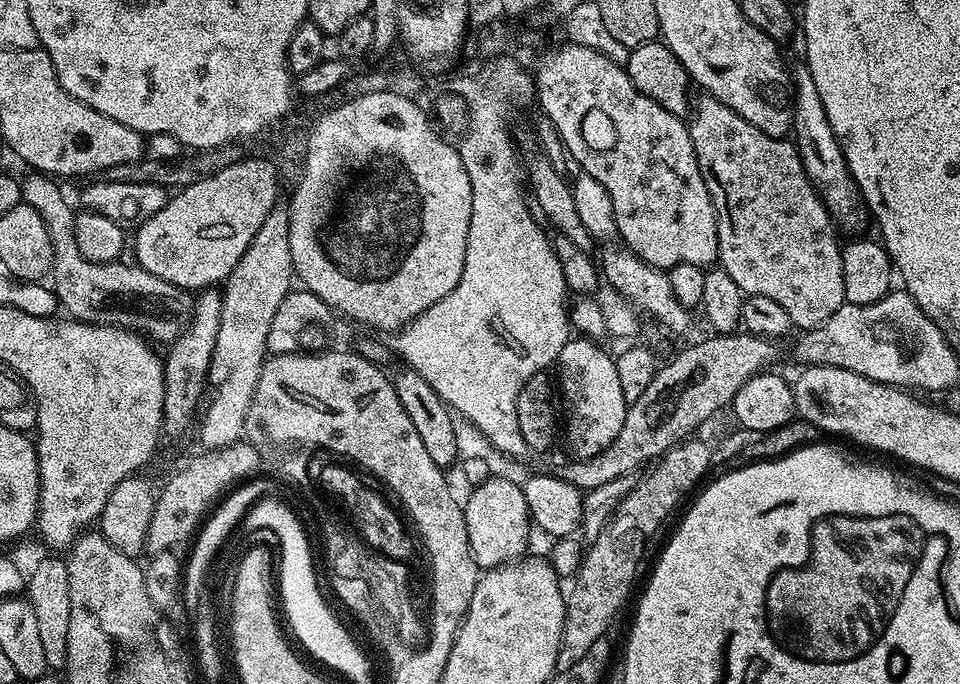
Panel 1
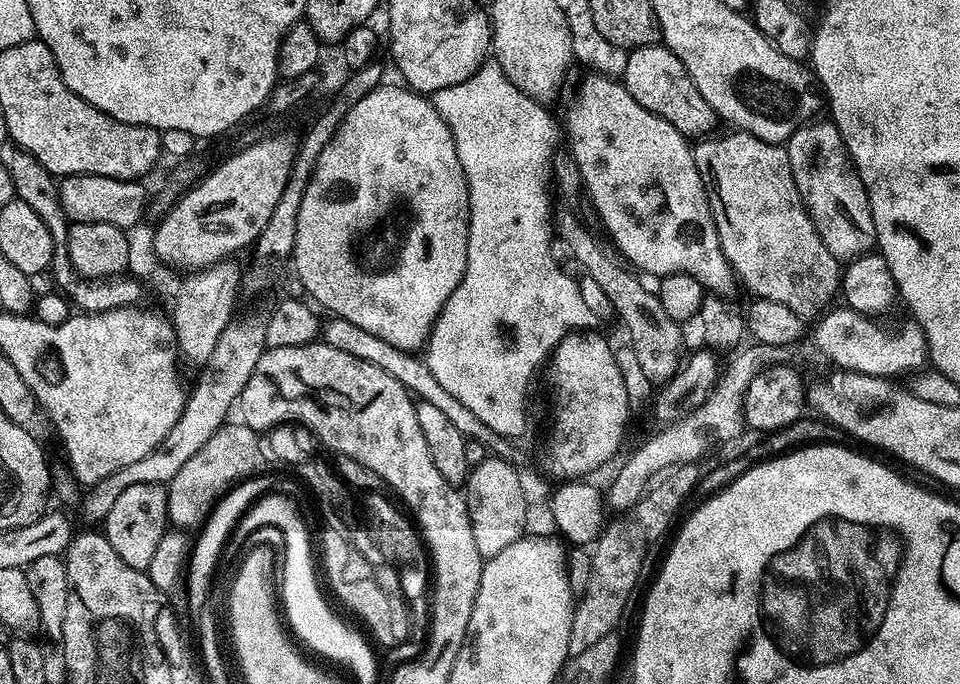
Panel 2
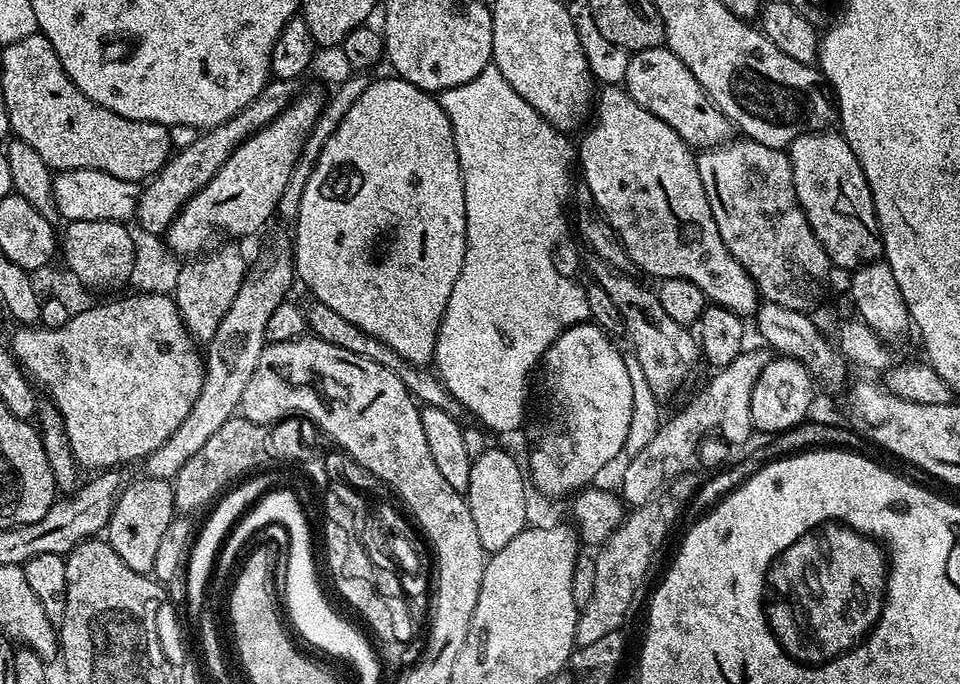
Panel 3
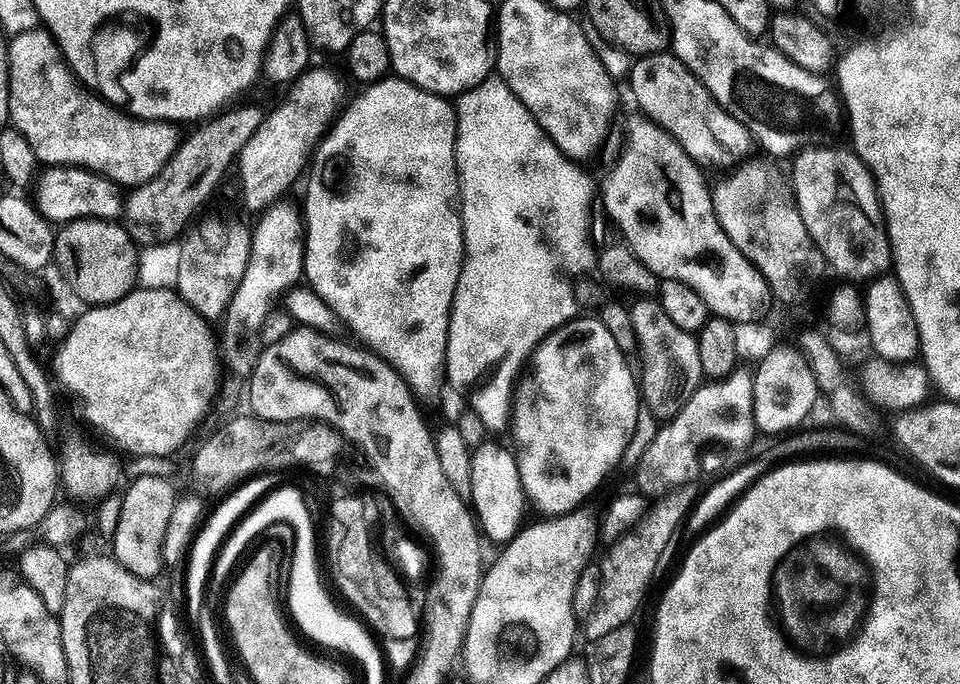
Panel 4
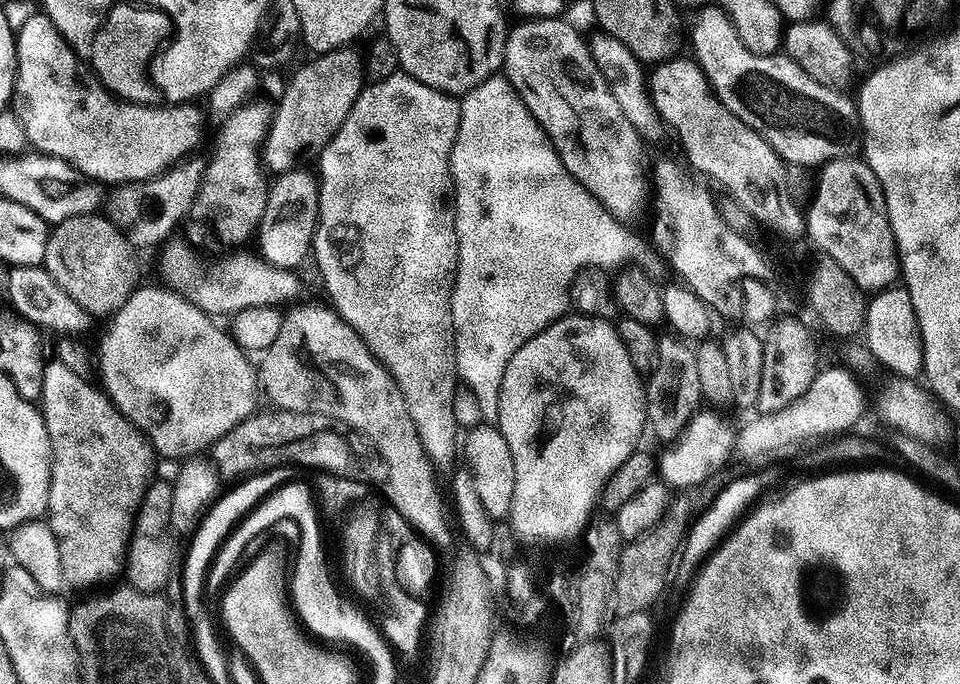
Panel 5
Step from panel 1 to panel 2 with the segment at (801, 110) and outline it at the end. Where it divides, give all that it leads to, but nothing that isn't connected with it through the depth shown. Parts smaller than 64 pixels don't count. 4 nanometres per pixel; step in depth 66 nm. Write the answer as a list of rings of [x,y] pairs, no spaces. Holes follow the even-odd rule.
[[[820,119],[808,121],[799,127],[786,141],[785,148],[790,157],[790,166],[794,170],[794,180],[804,196],[804,204],[807,205],[816,228],[820,231],[820,237],[826,242],[830,254],[834,254],[841,262],[847,262],[856,259],[857,256],[865,256],[867,252],[876,248],[874,214],[870,210],[870,202],[862,186],[862,178],[856,173],[856,167],[845,150],[840,131],[832,121],[824,122]]]

